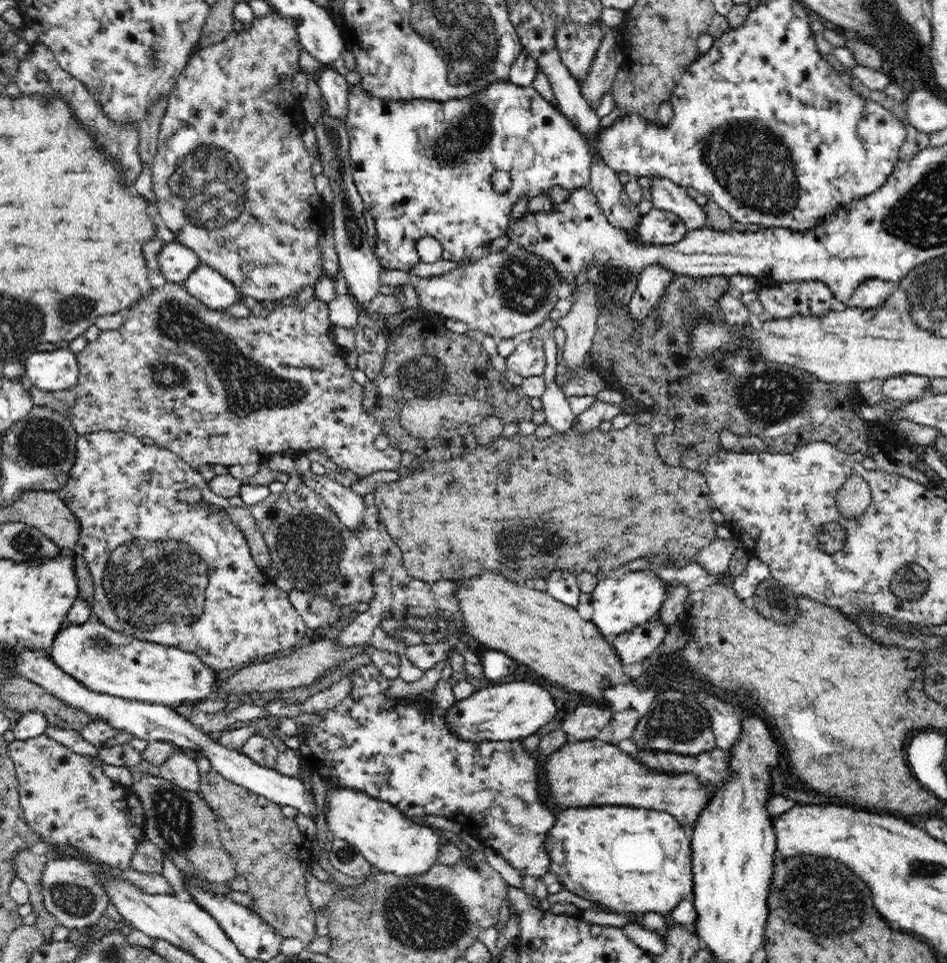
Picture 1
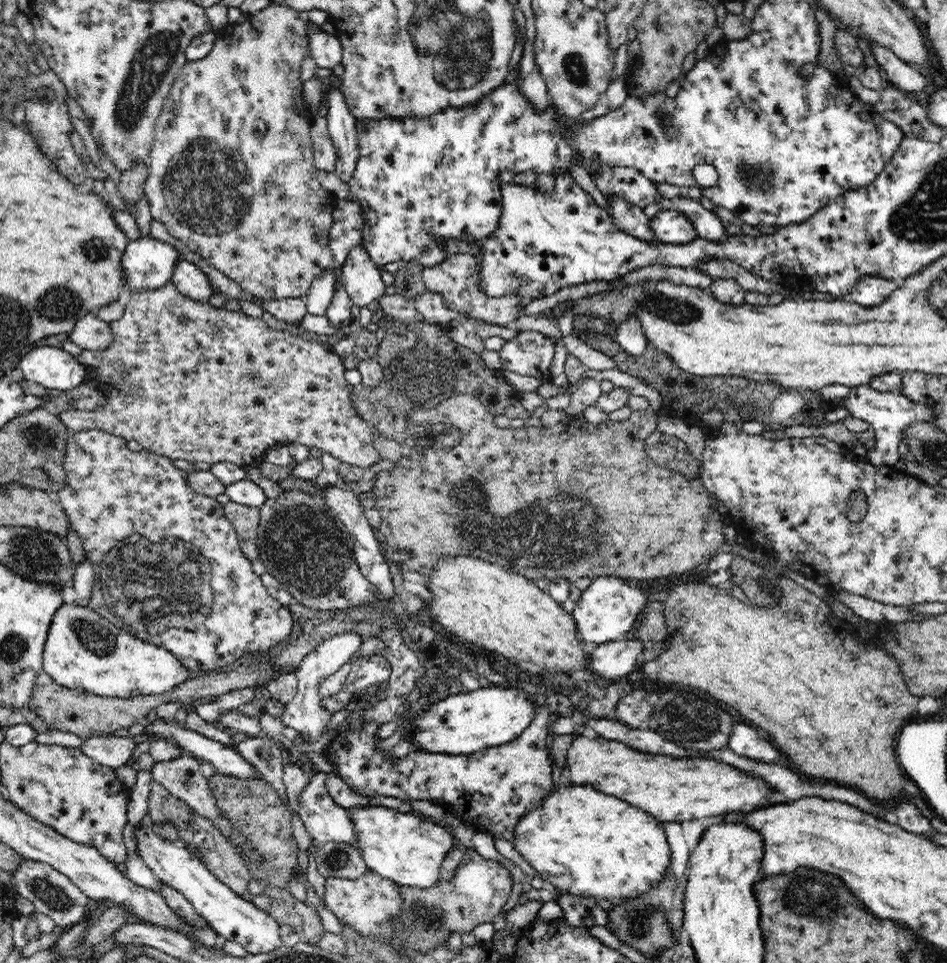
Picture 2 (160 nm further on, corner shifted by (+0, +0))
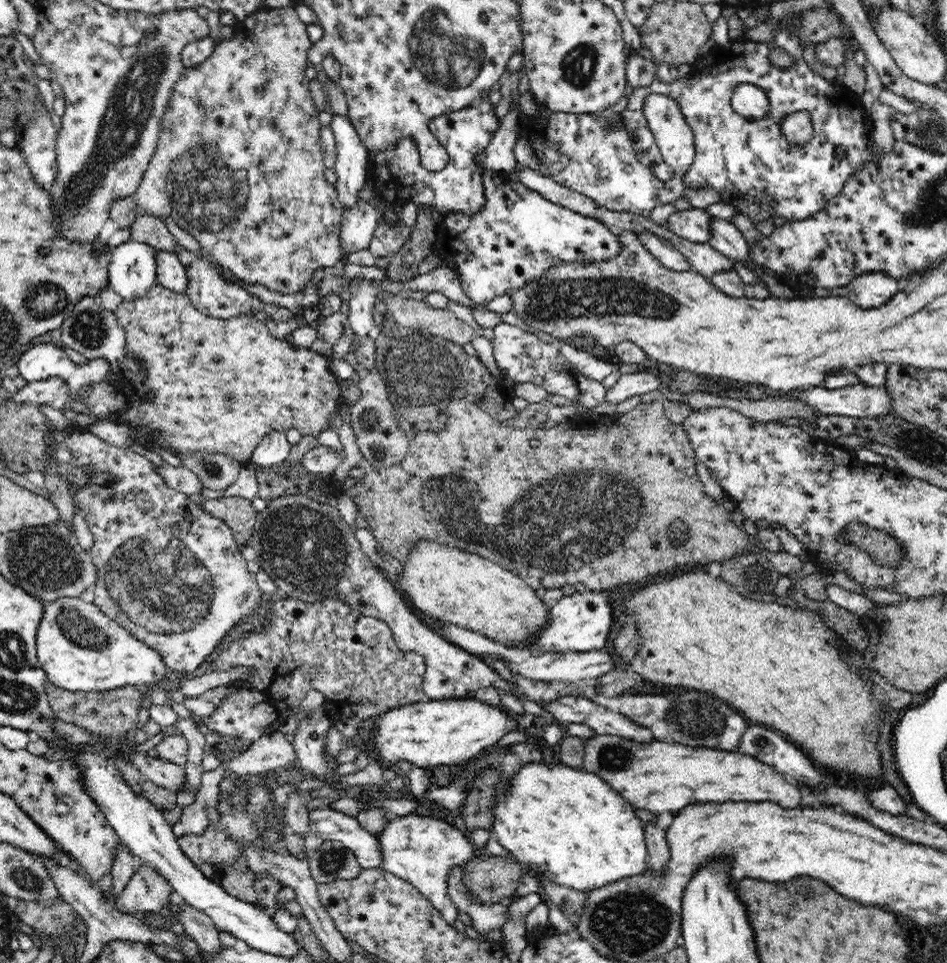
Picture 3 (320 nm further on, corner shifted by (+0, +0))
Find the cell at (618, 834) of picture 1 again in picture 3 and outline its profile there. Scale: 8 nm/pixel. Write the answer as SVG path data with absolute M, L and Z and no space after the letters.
M547 757L544 764L532 763L528 764L528 766L524 766L512 782L513 787L510 790L510 796L508 796L508 798L504 798L504 795L500 796L500 794L496 796L496 802L493 807L494 821L491 828L493 830L492 834L495 835L498 842L511 854L514 860L519 863L522 862L522 864L527 864L532 869L536 869L538 872L542 873L543 877L546 876L546 878L549 878L549 880L555 884L564 885L579 890L580 892L598 890L600 887L608 886L626 878L631 878L631 876L643 874L644 871L648 870L647 860L649 856L644 822L636 817L634 806L625 798L622 798L620 793L612 790L600 776L584 771L583 768L575 769L563 765L562 763L551 763L550 759Z

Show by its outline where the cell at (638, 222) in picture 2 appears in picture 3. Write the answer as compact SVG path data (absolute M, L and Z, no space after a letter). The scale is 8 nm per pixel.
M634 232L640 244L644 245L650 254L666 268L674 271L690 271L690 261L668 239L650 234L649 232Z

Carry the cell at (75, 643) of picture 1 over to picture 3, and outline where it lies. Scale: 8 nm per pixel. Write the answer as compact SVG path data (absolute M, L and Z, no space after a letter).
M64 597L43 603L43 609L43 618L36 638L36 651L47 680L58 688L82 692L116 691L122 687L152 685L172 675L163 663L160 653L137 640L94 603L86 603L80 597Z

